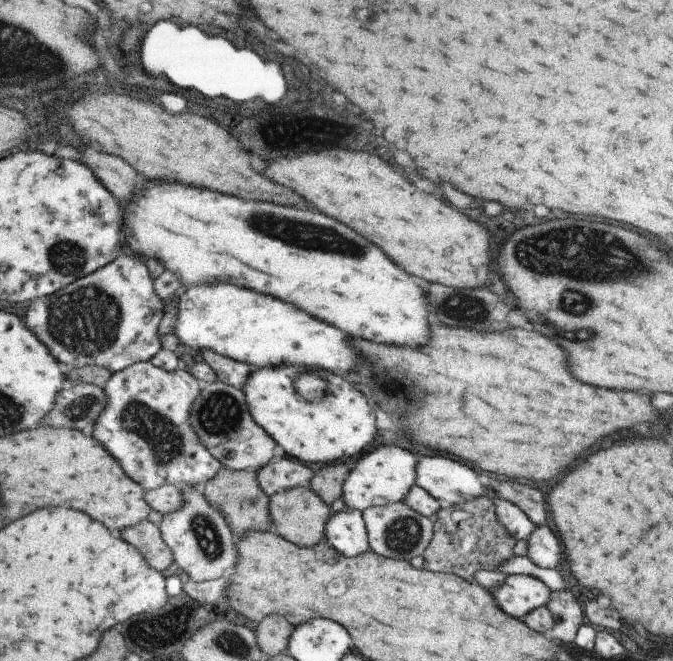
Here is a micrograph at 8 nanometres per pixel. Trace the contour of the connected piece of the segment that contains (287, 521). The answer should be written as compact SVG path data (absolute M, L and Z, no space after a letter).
M310 486L295 487L283 492L277 492L270 496L271 518L273 518L273 529L289 542L297 543L299 546L317 546L319 542L327 541L327 528L329 518L333 512L329 504L311 490Z

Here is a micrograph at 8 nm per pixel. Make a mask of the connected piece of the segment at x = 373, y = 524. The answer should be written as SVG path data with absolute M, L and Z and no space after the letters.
M403 501L387 506L373 506L365 509L363 514L371 549L383 557L401 561L413 560L417 556L423 557L436 533L434 518L419 514Z

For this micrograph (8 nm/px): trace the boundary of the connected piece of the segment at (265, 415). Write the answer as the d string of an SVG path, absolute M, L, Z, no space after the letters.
M301 366L259 368L243 388L252 417L276 439L281 453L315 468L333 462L351 462L373 448L371 444L379 434L377 408L363 392L339 374L327 372L323 376L329 382L325 396L319 402L307 402L295 388L299 376Z

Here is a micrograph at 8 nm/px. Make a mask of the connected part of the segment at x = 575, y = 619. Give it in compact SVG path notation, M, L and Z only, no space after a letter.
M551 590L551 600L547 608L551 610L555 618L555 628L550 632L550 636L557 641L567 642L567 644L575 642L577 628L585 622L582 604L578 598L573 596L571 590Z

